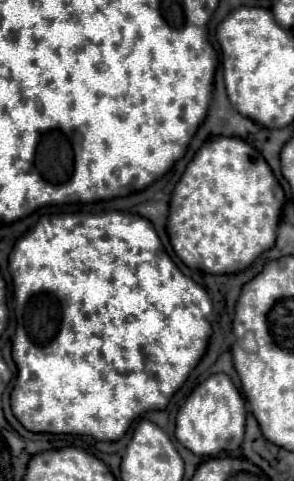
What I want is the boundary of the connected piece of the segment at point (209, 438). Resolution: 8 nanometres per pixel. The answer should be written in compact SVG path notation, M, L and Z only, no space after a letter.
M225 373L211 375L193 389L175 419L177 441L195 455L213 457L221 451L233 451L241 445L245 433L245 401Z

